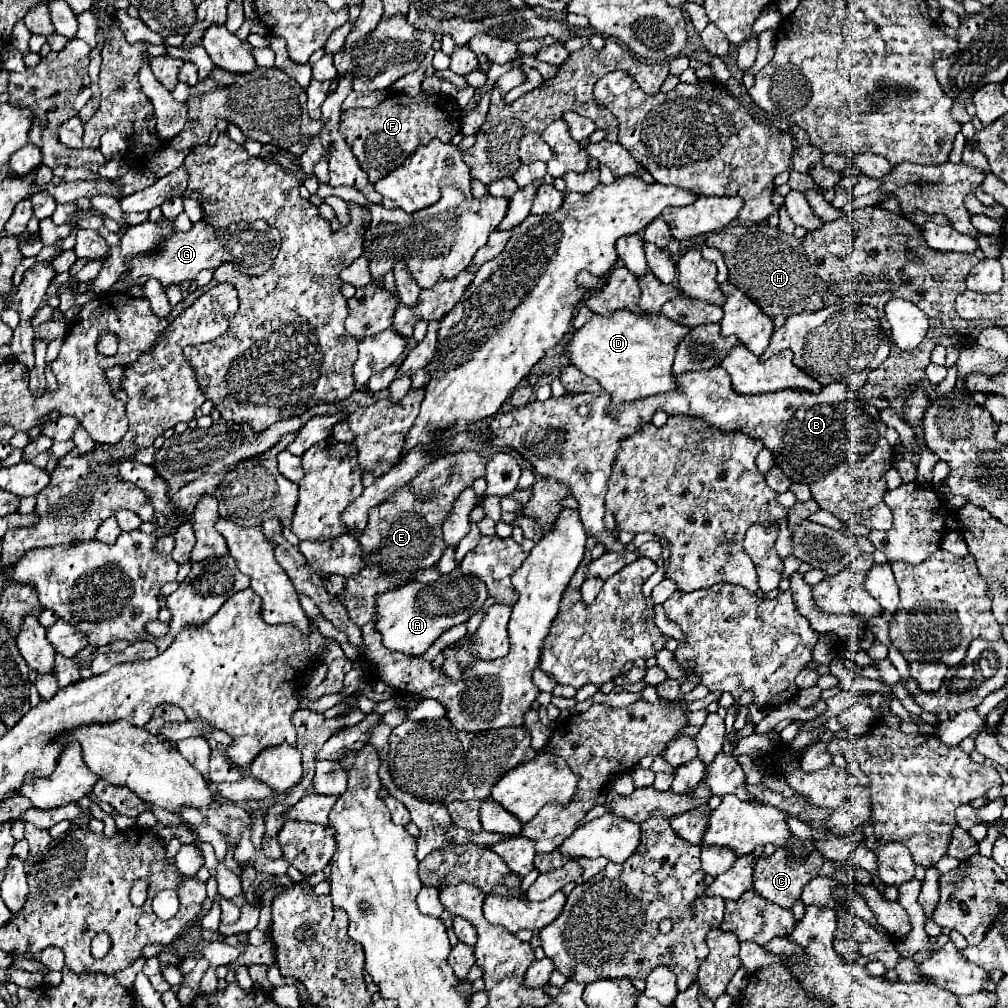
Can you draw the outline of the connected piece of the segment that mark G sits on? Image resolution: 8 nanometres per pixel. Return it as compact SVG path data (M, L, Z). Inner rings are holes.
M198 221L190 231L186 233L174 233L172 237L164 239L160 245L160 255L140 255L128 259L128 265L132 271L124 275L120 281L128 283L138 277L154 277L162 285L192 281L202 269L218 269L222 263L236 263L236 265L249 267L252 265L266 265L270 267L276 253L280 249L280 235L278 229L270 227L266 221L254 221L252 223L232 223L220 231L214 231L204 221Z

